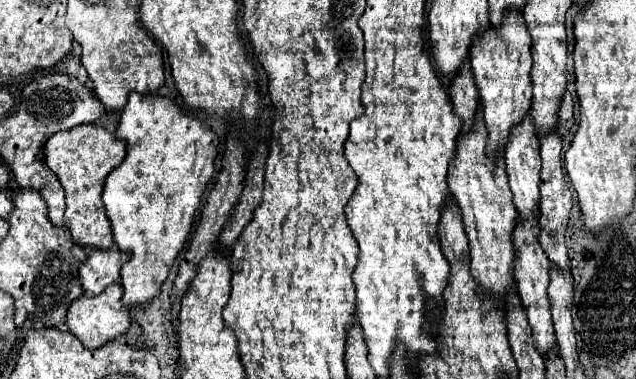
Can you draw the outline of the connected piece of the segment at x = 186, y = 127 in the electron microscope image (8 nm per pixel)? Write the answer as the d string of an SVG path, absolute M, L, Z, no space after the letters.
M141 93L129 95L129 103L121 111L115 135L119 135L119 139L125 141L127 155L123 163L107 175L103 189L103 203L107 217L111 221L113 239L117 247L121 251L131 253L131 259L121 267L121 285L125 289L123 303L127 307L135 307L151 303L159 295L171 265L181 253L187 235L193 229L195 213L201 205L201 195L205 193L209 179L215 173L215 157L219 141L205 123L201 123L191 113L183 113L173 101L159 95L141 95Z

